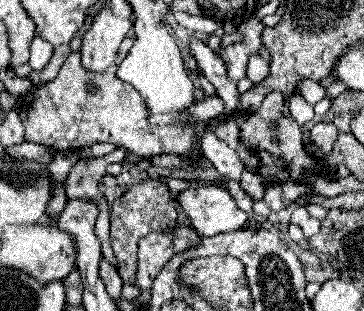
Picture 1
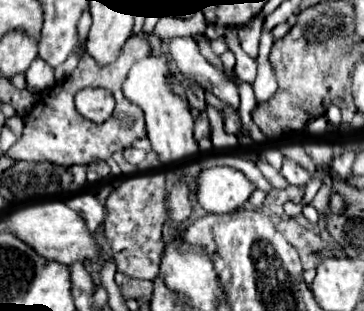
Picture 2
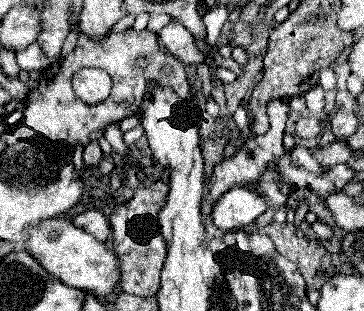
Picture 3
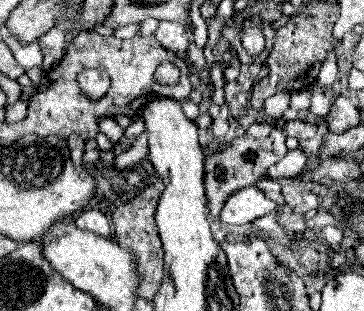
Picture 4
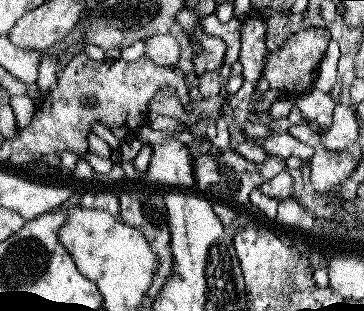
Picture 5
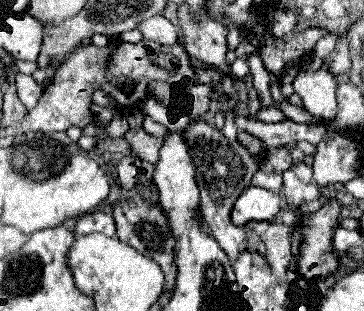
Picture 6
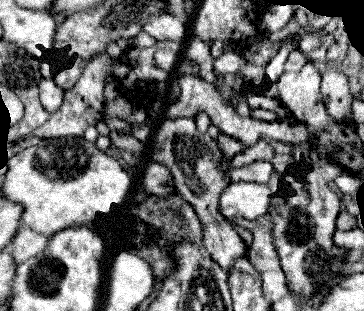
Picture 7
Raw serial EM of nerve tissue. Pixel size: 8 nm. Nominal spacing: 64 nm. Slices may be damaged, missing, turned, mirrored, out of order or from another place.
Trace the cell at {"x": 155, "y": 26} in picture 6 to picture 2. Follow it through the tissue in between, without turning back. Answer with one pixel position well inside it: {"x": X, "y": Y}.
{"x": 185, "y": 52}

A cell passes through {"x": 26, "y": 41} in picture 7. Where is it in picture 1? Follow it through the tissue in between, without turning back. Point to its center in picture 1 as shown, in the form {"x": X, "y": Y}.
{"x": 41, "y": 53}

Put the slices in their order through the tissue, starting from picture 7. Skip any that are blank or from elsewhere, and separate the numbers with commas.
7, 6, 5, 4, 3, 2, 1

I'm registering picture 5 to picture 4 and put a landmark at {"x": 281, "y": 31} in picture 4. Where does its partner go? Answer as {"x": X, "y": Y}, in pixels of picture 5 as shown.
{"x": 279, "y": 42}

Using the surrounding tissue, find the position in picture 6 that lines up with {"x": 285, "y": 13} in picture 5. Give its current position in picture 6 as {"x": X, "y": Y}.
{"x": 287, "y": 3}

